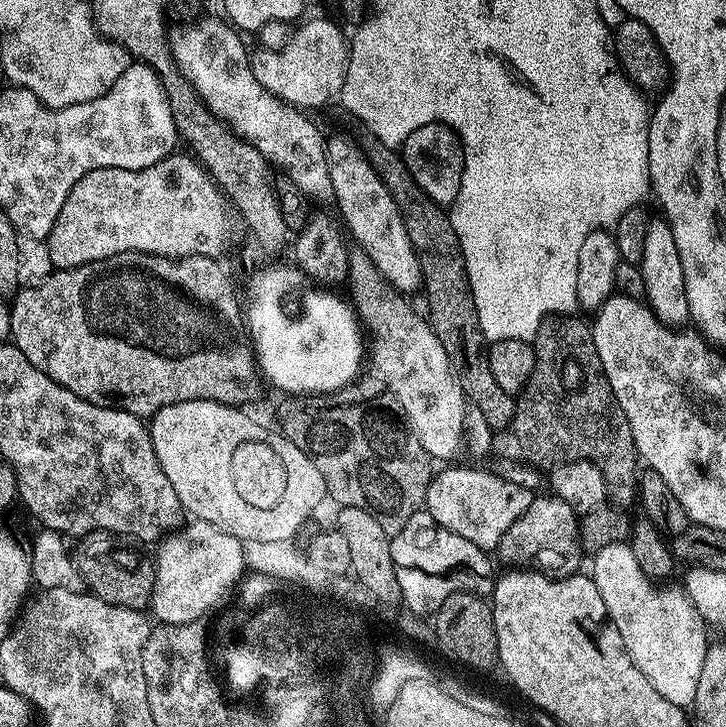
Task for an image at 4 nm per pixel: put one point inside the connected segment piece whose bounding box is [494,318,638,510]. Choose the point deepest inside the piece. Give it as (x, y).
(567, 412)

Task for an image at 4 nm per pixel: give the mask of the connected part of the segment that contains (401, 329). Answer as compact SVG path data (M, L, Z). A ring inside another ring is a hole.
M360 254L357 255L357 257L357 260L355 257L355 259L353 259L350 264L350 280L353 280L353 282L356 283L362 291L364 291L364 312L362 308L362 316L366 321L366 324L366 319L368 319L368 324L370 327L372 327L373 334L376 335L373 340L370 340L370 360L373 360L373 362L376 363L377 370L380 371L382 375L384 375L384 380L386 383L388 383L387 391L391 393L391 395L395 396L398 403L402 406L402 410L408 419L408 428L414 434L414 438L418 438L418 442L422 442L422 450L426 450L429 456L432 457L433 461L455 461L452 459L454 459L455 456L459 454L460 447L463 449L466 444L466 437L464 434L464 410L466 407L466 397L464 391L462 390L462 386L458 386L458 378L454 378L454 370L450 370L450 358L446 358L446 350L444 347L442 347L442 342L438 342L438 338L434 334L431 324L428 323L427 319L422 318L421 313L419 316L419 314L416 313L415 310L412 309L402 297L400 297L403 295L392 294L396 296L380 296L381 281L378 279L378 273L376 269L373 268L372 263L368 261L367 256Z

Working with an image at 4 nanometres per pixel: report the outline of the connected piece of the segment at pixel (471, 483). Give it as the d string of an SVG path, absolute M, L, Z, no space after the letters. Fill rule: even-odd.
M456 466L441 467L444 469L441 472L439 469L433 475L430 486L426 490L424 508L434 518L434 522L438 522L438 526L442 526L454 534L462 534L462 538L466 538L466 542L474 542L474 546L485 550L499 549L502 534L506 534L506 530L510 530L510 526L514 526L514 522L518 522L518 518L522 518L522 514L526 514L530 502L534 499L533 489L526 488L523 484L510 482L500 474L491 476L490 473L479 472L476 468L452 467Z

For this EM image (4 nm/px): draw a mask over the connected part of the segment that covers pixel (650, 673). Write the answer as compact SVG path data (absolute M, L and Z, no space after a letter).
M631 543L602 546L592 557L590 575L606 602L612 625L622 634L622 642L638 670L646 674L650 686L679 708L691 709L694 694L698 694L698 678L710 643L709 629L683 591L659 592L638 566Z

